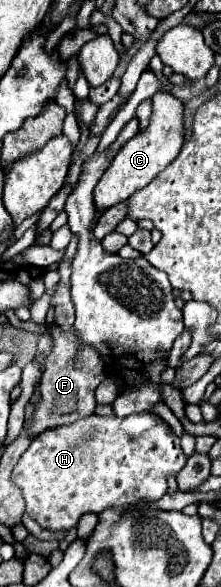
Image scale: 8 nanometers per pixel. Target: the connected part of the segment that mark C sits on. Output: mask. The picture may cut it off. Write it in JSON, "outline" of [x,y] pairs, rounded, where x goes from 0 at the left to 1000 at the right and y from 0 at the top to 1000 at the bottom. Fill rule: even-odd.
{"outline":[[[710,158],[692,165],[692,196],[683,196],[674,220],[584,237],[529,257],[511,281],[493,281],[493,288],[466,295],[457,308],[439,312],[421,325],[430,356],[439,359],[493,356],[548,342],[575,342],[620,322],[647,322],[710,295],[729,295],[729,288],[765,281],[765,274],[783,274],[783,267],[801,267],[828,240],[837,240],[828,237],[828,175],[774,158]]]}

